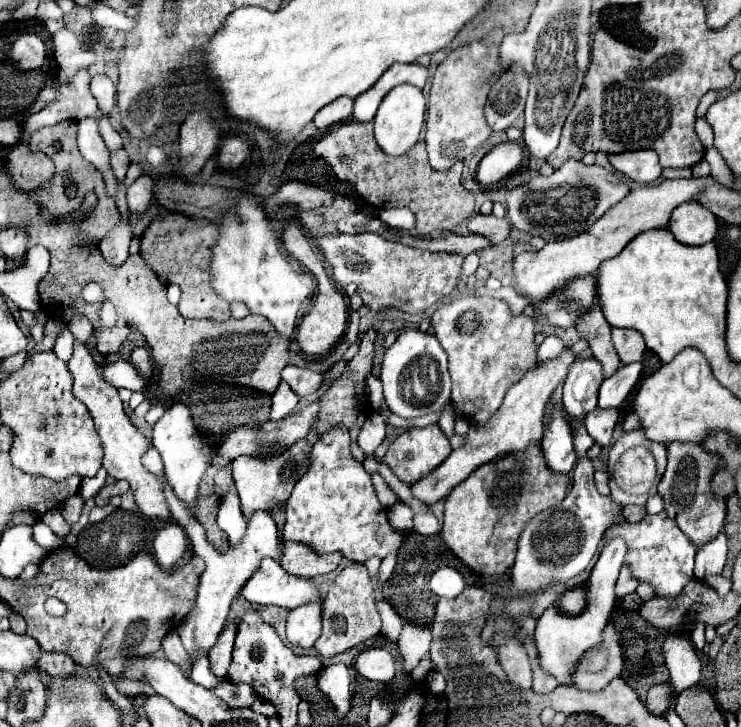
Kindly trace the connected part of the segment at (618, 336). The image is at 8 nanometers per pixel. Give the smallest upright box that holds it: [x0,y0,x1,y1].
[612,327,646,363]

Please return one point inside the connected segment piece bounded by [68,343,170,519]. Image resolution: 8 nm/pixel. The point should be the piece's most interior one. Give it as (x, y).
(123, 444)

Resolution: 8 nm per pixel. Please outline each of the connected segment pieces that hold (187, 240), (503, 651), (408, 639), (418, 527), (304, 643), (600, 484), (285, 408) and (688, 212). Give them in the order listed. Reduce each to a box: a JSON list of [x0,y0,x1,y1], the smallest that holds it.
[[140,213,230,321],[498,637,532,689],[398,623,430,673],[414,511,440,535],[286,603,322,649],[594,471,610,495],[272,381,300,421],[666,201,718,245]]

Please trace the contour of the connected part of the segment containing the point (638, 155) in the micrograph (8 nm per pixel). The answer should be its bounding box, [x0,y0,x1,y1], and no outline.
[608,149,662,183]

